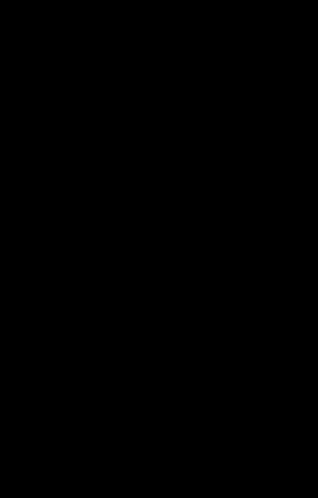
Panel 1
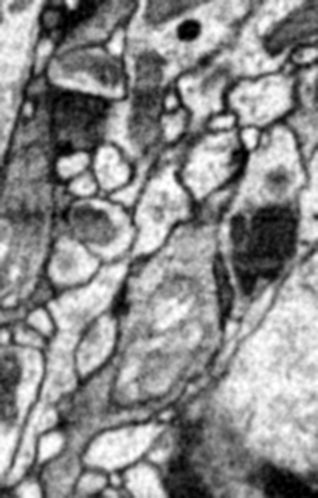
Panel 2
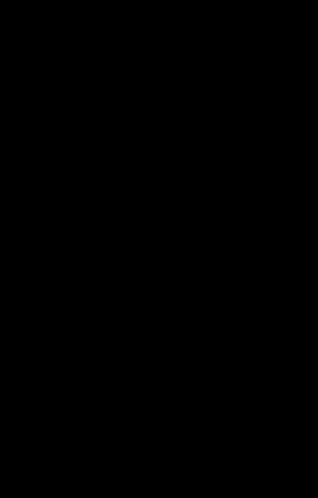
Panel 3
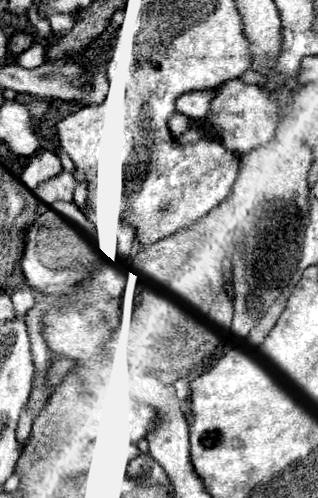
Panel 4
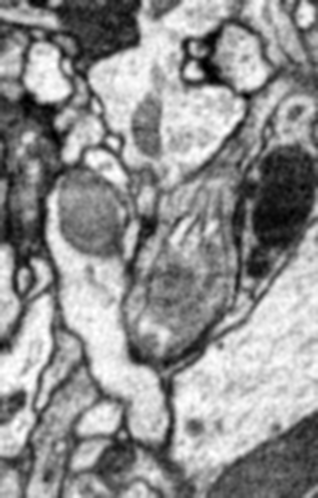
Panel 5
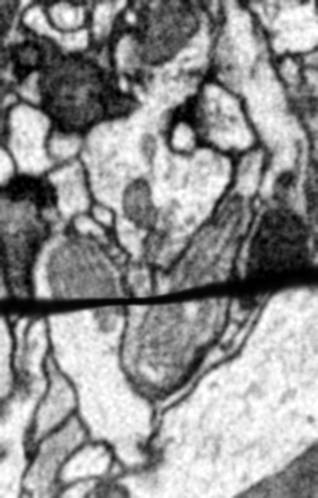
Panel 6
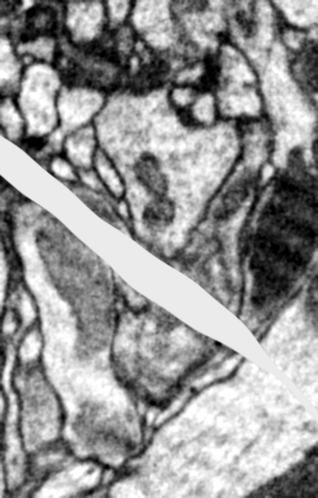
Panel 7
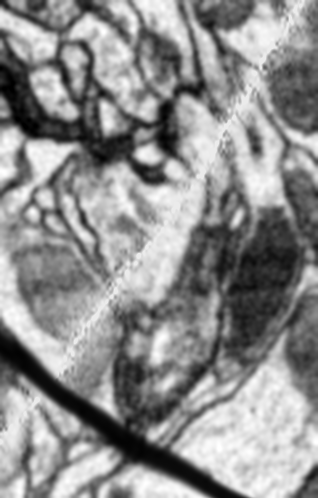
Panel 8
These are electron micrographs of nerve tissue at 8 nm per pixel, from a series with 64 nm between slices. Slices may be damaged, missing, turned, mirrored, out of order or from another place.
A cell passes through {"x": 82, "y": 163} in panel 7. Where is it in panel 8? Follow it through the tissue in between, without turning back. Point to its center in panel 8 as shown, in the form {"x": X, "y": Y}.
{"x": 47, "y": 199}

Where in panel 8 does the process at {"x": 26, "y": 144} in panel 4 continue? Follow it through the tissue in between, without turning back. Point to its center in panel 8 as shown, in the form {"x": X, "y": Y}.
{"x": 0, "y": 165}

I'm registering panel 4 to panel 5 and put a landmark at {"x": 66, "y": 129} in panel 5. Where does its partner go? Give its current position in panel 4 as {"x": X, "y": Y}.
{"x": 36, "y": 178}

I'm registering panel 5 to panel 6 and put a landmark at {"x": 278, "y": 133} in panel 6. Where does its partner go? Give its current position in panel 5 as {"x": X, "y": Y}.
{"x": 290, "y": 72}

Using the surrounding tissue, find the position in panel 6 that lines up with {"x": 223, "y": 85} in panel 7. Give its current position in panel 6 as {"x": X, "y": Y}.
{"x": 204, "y": 119}

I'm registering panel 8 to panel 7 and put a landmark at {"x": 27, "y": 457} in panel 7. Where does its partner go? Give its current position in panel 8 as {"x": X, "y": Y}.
{"x": 51, "y": 441}

